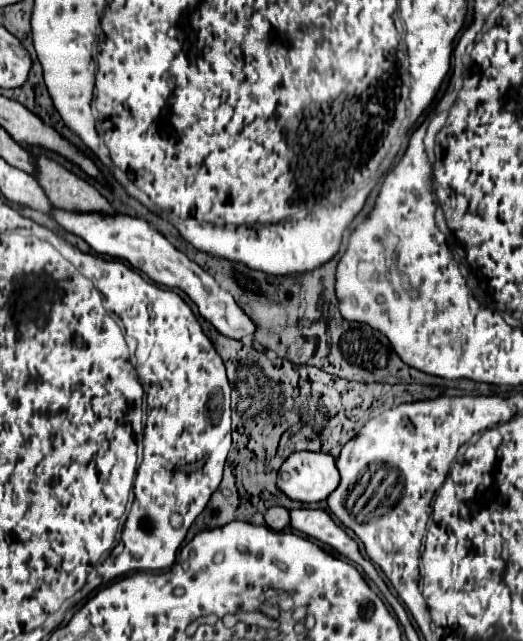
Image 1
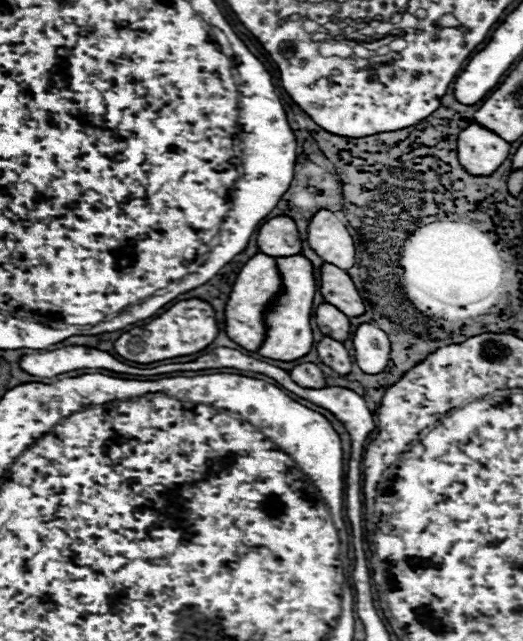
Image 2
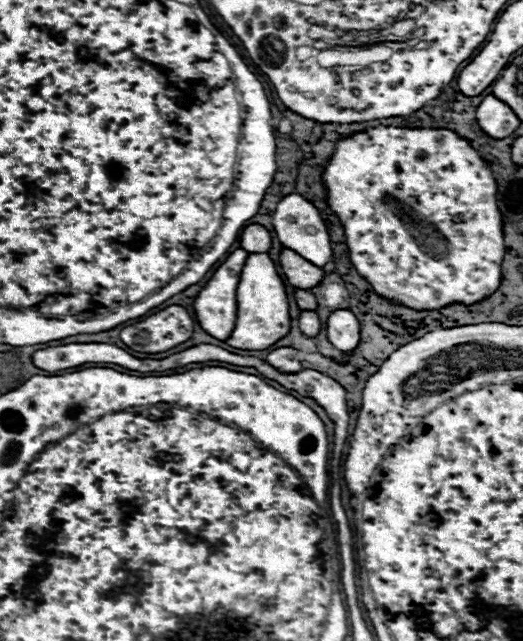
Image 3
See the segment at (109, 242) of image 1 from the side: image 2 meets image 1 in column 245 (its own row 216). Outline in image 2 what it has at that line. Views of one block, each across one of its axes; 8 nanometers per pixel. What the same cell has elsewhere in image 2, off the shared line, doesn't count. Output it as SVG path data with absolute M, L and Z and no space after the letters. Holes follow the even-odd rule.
M318 210L308 222L308 246L326 262L348 270L354 266L354 242L342 220L330 210Z

